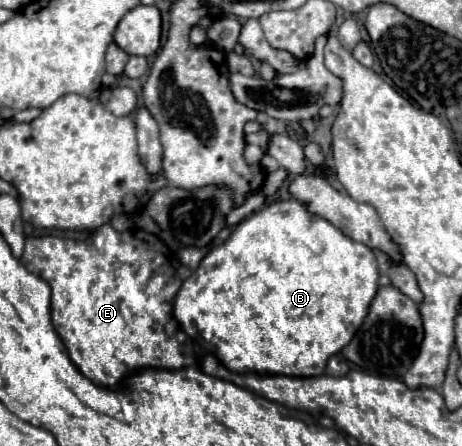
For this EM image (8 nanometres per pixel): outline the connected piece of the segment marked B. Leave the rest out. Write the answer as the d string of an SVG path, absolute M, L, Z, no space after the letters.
M276 200L268 206L264 206L262 210L246 216L230 234L230 238L220 244L214 246L208 252L208 270L204 266L200 266L188 280L184 280L178 296L176 296L176 304L174 304L174 318L180 322L182 330L190 336L190 338L198 338L200 344L206 346L208 352L212 352L228 370L238 372L238 374L246 374L246 372L260 372L260 374L286 374L286 376L320 376L324 374L326 362L332 354L340 352L356 334L356 330L362 326L366 314L368 314L368 306L376 296L378 290L378 278L380 278L380 270L378 270L378 262L374 252L360 244L350 240L342 230L334 228L328 220L324 220L318 214L308 212L304 202L296 202L292 200Z

